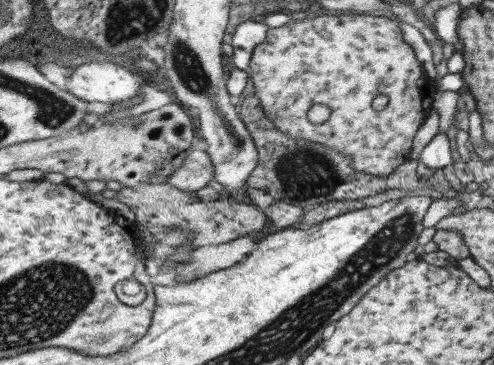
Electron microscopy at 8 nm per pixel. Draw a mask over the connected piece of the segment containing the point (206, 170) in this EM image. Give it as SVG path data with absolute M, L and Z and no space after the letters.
M192 150L181 166L168 176L169 186L195 193L213 179L213 165L205 151Z

